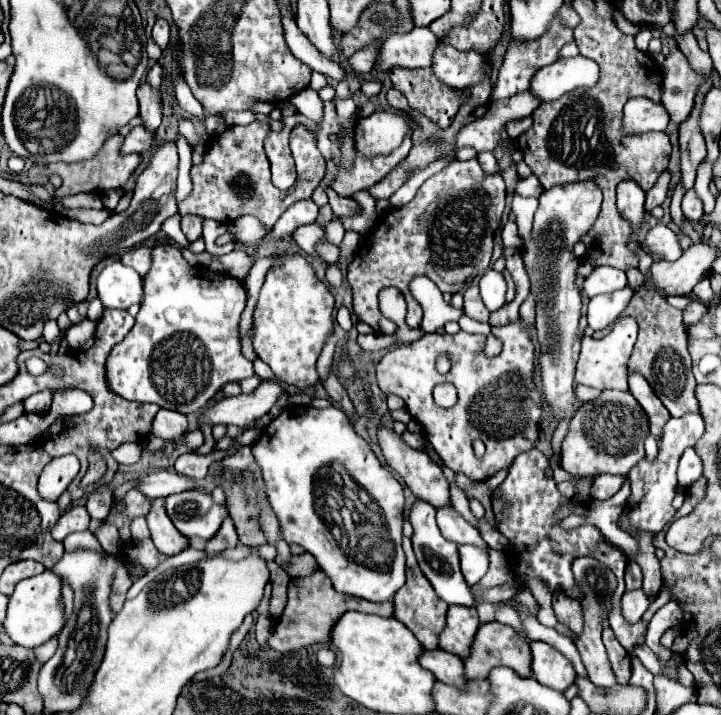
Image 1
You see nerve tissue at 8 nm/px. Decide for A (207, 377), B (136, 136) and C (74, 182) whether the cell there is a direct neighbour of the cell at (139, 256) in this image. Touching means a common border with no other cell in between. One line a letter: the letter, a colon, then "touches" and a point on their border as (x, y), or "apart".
A: touches (151, 262)
B: apart
C: apart

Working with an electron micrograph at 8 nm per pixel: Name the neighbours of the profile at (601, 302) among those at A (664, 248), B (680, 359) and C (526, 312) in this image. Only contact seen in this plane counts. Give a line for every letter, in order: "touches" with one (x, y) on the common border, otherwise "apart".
A: apart
B: touches (628, 303)
C: apart

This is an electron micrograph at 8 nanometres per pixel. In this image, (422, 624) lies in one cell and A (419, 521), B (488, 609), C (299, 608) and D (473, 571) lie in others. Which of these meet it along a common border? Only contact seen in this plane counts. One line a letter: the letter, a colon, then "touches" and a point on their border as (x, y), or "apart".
A: touches (425, 575)
B: apart
C: touches (394, 607)
D: apart

